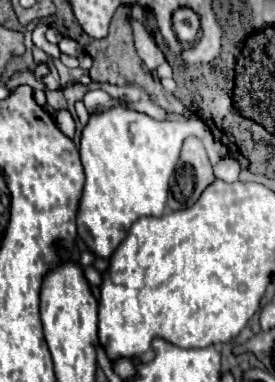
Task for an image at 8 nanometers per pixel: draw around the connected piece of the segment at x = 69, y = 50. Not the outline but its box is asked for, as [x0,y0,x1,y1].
[58,38,82,58]

